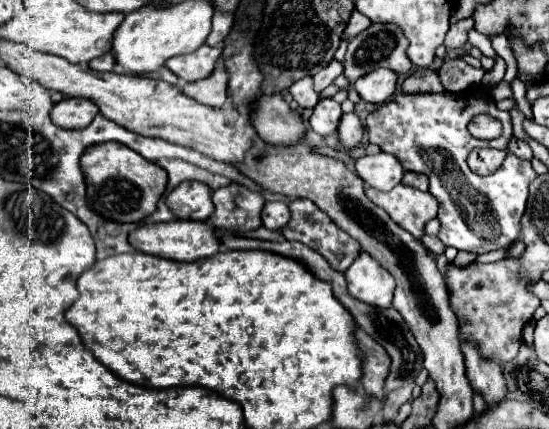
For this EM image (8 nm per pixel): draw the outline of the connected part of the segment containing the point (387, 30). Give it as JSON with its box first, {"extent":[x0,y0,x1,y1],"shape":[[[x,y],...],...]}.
{"extent":[344,24,412,90],"shape":[[[372,24],[362,34],[352,38],[346,50],[346,58],[344,58],[344,76],[350,82],[348,90],[354,88],[356,78],[362,78],[364,74],[378,68],[390,68],[396,74],[406,74],[412,68],[412,62],[406,56],[406,48],[408,48],[408,40],[404,32],[394,24]]]}

